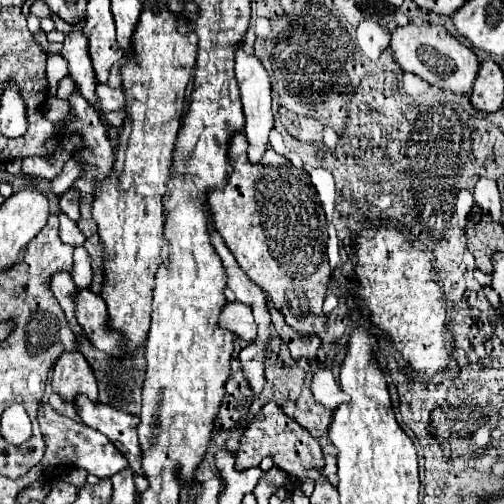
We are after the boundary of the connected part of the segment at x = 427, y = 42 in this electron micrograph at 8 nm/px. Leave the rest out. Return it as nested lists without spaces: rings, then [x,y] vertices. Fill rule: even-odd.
[[[410,23],[406,27],[396,27],[392,31],[390,47],[396,63],[404,73],[414,73],[424,81],[428,81],[430,85],[448,89],[452,93],[464,93],[464,95],[472,93],[472,85],[480,69],[478,59],[470,47],[456,41],[442,25],[416,27]]]

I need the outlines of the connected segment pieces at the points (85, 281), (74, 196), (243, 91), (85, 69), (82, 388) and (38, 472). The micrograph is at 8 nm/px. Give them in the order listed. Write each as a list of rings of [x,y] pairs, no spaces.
[[[76,247],[74,249],[74,269],[72,269],[74,283],[80,289],[90,287],[92,277],[94,277],[94,271],[92,271],[92,259],[90,259],[88,251],[84,247]]]
[[[72,187],[60,195],[59,206],[72,221],[78,221],[78,203],[80,203],[78,197],[80,197],[78,191],[74,191]]]
[[[238,47],[236,51],[236,79],[238,79],[238,87],[240,87],[240,97],[242,97],[242,107],[244,107],[244,115],[246,115],[246,127],[244,133],[248,129],[248,159],[252,165],[258,165],[264,157],[264,153],[268,151],[268,135],[274,129],[274,117],[272,117],[272,109],[270,109],[270,77],[264,69],[264,65],[254,57],[254,55],[246,55],[242,47]]]
[[[72,23],[72,33],[66,35],[64,39],[64,47],[62,47],[62,55],[68,59],[70,65],[70,77],[74,77],[74,81],[78,83],[78,93],[82,97],[86,97],[86,101],[94,107],[94,111],[100,115],[100,119],[106,121],[104,113],[100,111],[100,99],[96,95],[96,73],[92,69],[92,61],[88,55],[88,37],[84,37],[84,25],[82,23]]]
[[[66,353],[56,361],[52,389],[66,403],[80,395],[86,395],[92,403],[98,401],[98,381],[82,353]]]
[[[40,403],[38,419],[40,419],[40,429],[42,429],[44,441],[46,441],[46,459],[42,459],[38,463],[38,469],[30,471],[28,485],[32,481],[38,481],[38,479],[52,481],[52,479],[64,477],[68,471],[72,471],[76,467],[82,467],[82,469],[86,469],[88,473],[92,473],[92,475],[96,475],[100,479],[110,477],[110,475],[118,473],[120,469],[128,467],[126,457],[106,439],[106,435],[98,433],[96,429],[86,427],[84,423],[76,423],[76,421],[56,413],[50,403]]]

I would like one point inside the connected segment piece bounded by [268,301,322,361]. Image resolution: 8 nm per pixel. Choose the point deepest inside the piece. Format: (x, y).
(306, 348)

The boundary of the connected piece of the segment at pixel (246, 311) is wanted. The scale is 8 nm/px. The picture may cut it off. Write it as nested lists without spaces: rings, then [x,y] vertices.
[[[240,301],[226,303],[226,309],[222,309],[220,323],[224,325],[224,329],[230,329],[232,333],[236,333],[240,339],[248,343],[256,339],[256,323],[252,317],[252,309],[246,303]]]

